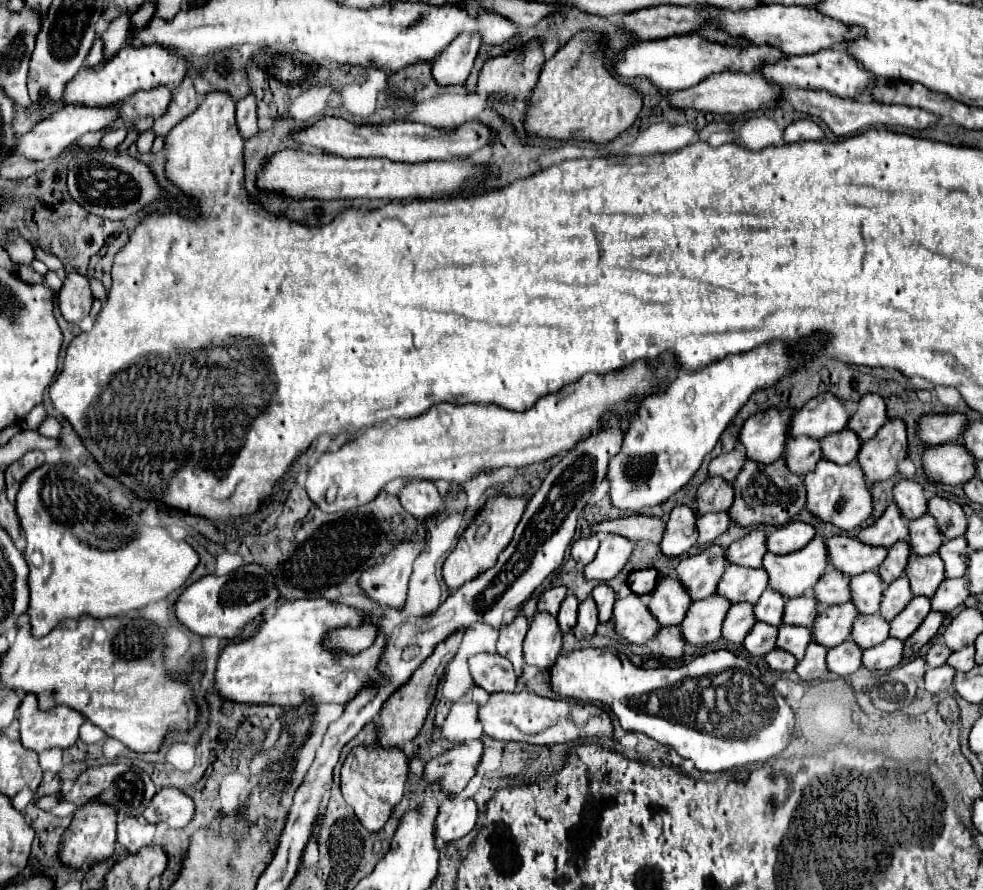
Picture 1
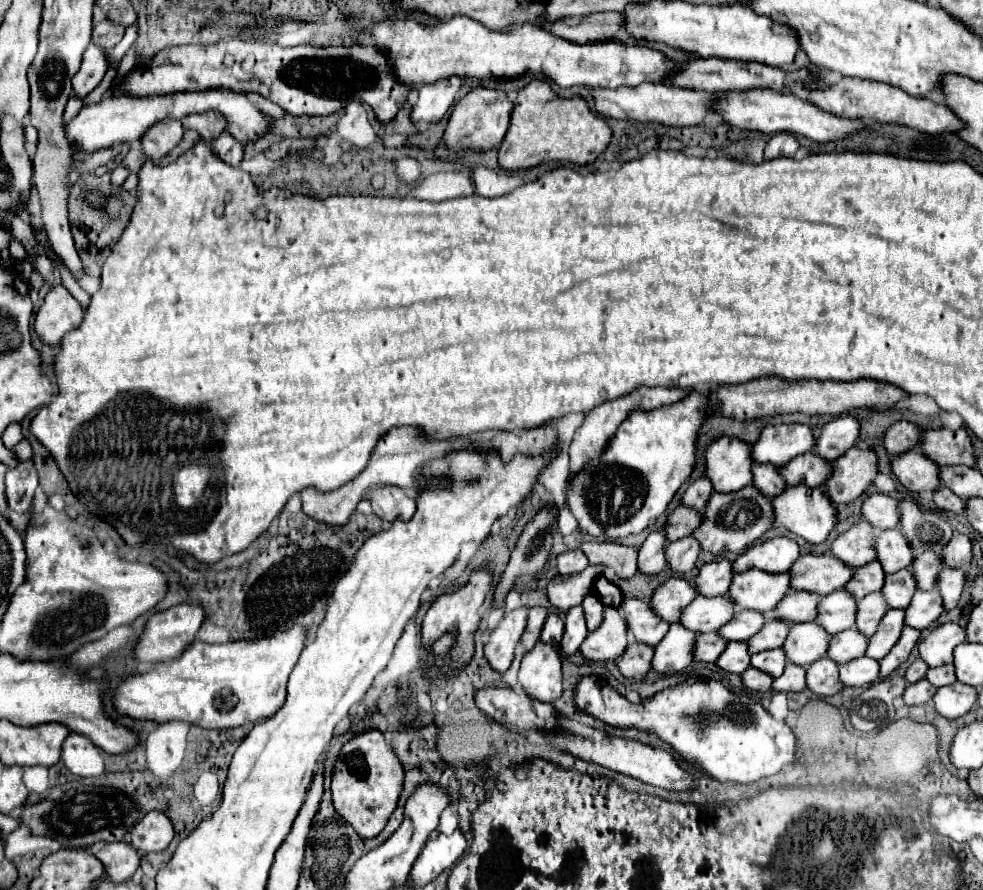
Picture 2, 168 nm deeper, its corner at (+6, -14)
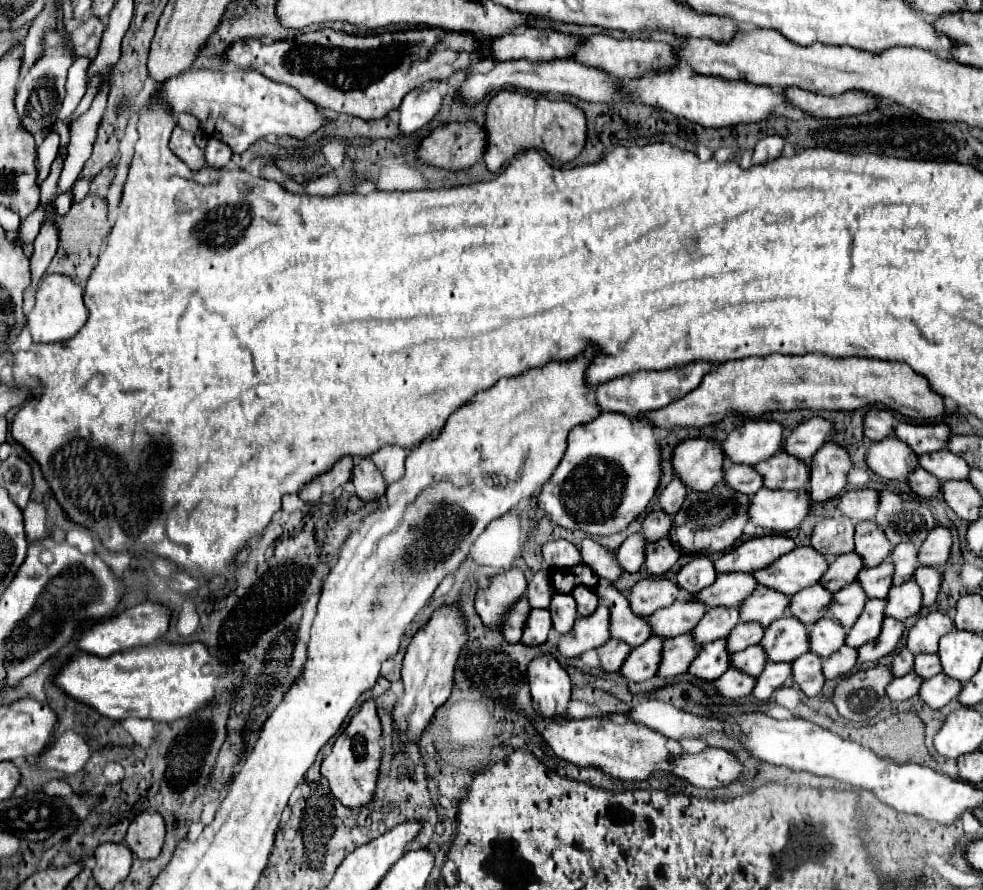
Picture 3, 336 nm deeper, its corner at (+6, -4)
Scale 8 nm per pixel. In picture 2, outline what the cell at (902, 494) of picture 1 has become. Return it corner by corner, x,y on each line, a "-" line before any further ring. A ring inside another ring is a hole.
872,494
862,504
862,518
876,530
890,530
900,526
900,500
886,494

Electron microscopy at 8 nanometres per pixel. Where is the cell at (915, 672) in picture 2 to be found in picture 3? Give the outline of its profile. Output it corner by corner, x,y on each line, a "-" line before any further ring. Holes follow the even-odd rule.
908,648
900,650
900,652
892,658
892,664
890,664
892,674
894,674
894,676
904,676
904,674
908,674
908,672
912,670
912,660
914,660
914,654
908,652

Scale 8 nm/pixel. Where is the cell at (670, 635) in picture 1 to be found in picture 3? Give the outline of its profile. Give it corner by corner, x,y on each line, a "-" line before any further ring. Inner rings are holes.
608,640
606,644
602,644
600,648
596,648
598,656
600,656
600,666
604,672
614,674
620,670
620,664
624,662
624,656
628,656
632,648
628,648
628,644
620,644
620,640

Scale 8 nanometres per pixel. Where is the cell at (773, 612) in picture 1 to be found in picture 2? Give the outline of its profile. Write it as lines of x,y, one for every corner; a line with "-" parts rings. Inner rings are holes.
738,608
732,622
728,622
728,626
722,626
718,632
728,642
732,642
732,640
750,640
754,634
758,634
762,630
764,622
766,622
764,614
760,614
756,610

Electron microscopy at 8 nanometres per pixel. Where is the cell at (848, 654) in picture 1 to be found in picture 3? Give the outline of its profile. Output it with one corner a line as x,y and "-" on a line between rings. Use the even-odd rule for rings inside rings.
806,652
792,662
792,678
806,696
816,696
824,686
820,664
822,660
818,656
812,656
812,652

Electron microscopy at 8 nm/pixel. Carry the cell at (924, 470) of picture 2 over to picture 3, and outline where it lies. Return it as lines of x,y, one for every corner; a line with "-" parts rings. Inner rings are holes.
888,436
880,442
872,442
866,452
868,468
886,480
906,480
906,474
916,468
916,454
904,444
896,440
896,436

